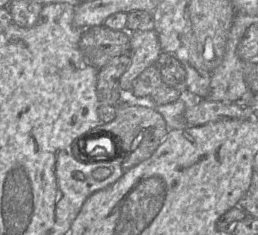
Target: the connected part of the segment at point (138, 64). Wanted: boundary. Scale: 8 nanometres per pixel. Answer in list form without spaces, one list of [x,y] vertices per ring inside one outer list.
[[[151,26],[129,33],[131,64],[119,79],[119,87],[125,94],[129,94],[134,80],[146,68],[155,65],[163,52],[157,32]]]

